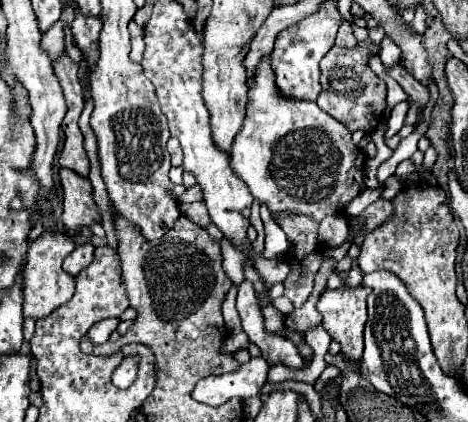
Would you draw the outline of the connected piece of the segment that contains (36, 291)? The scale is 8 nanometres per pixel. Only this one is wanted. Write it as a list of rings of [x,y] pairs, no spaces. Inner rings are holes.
[[[43,231],[35,241],[29,243],[27,261],[23,267],[23,297],[25,297],[23,315],[25,317],[41,319],[49,315],[49,311],[57,309],[59,305],[63,305],[73,297],[75,279],[73,275],[63,271],[61,263],[75,247],[77,247],[75,241],[71,241],[71,237],[63,231]]]

